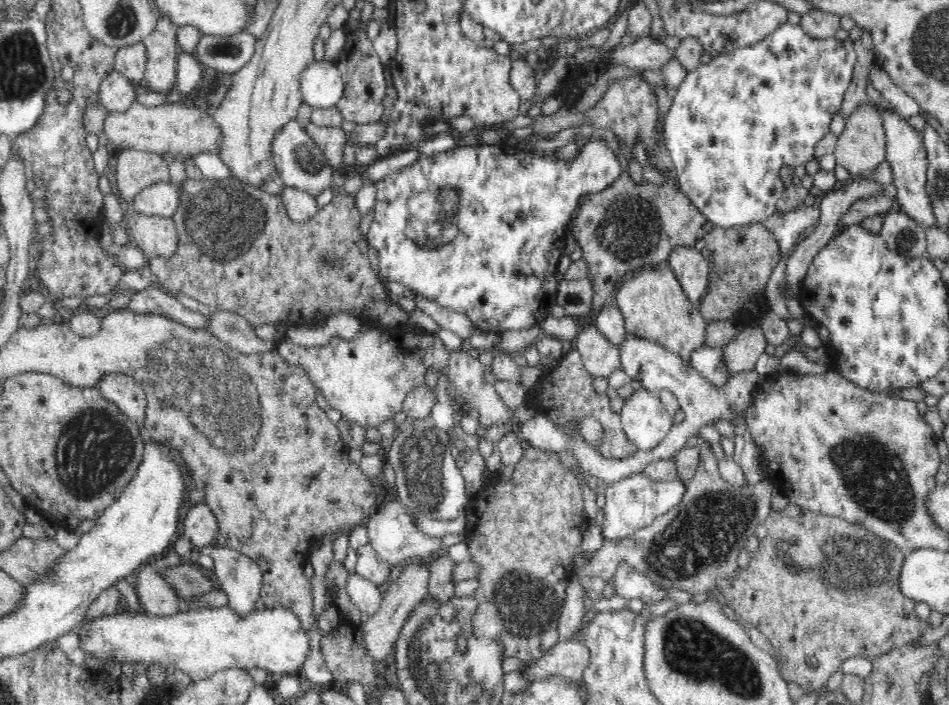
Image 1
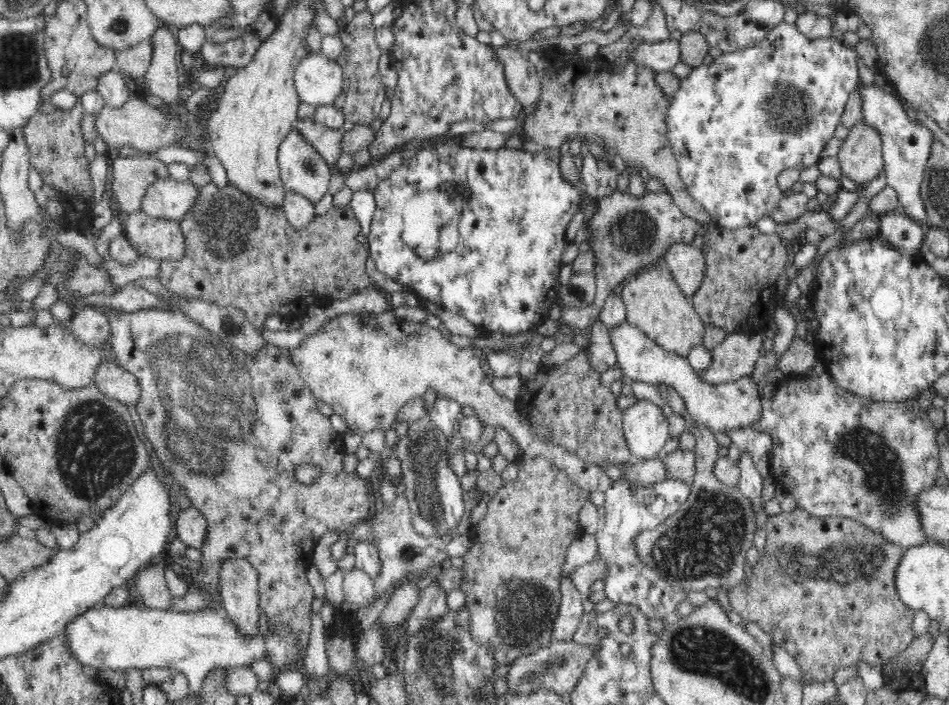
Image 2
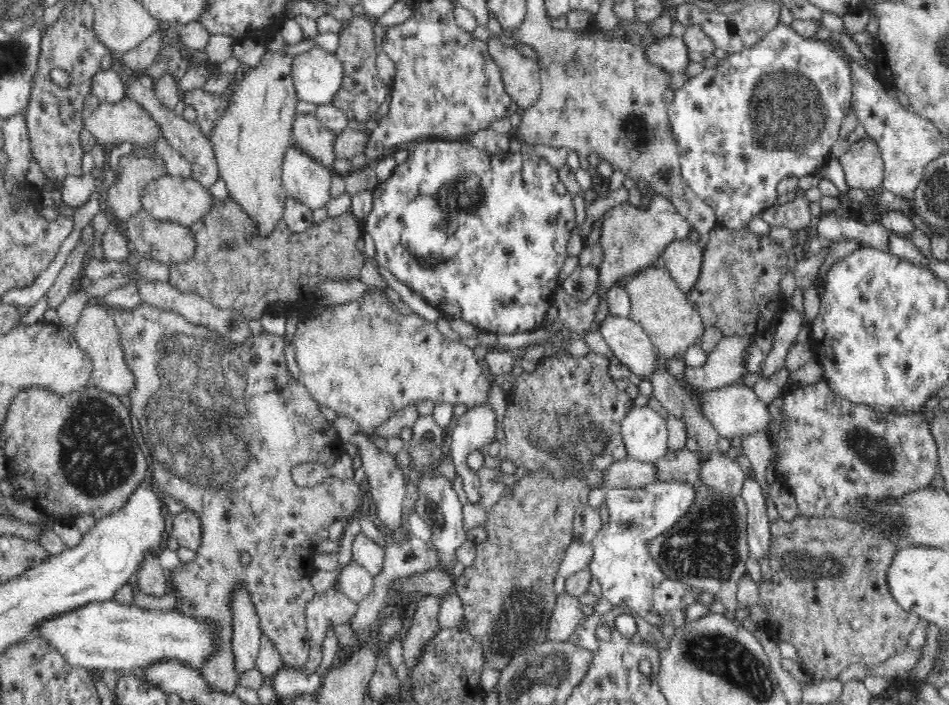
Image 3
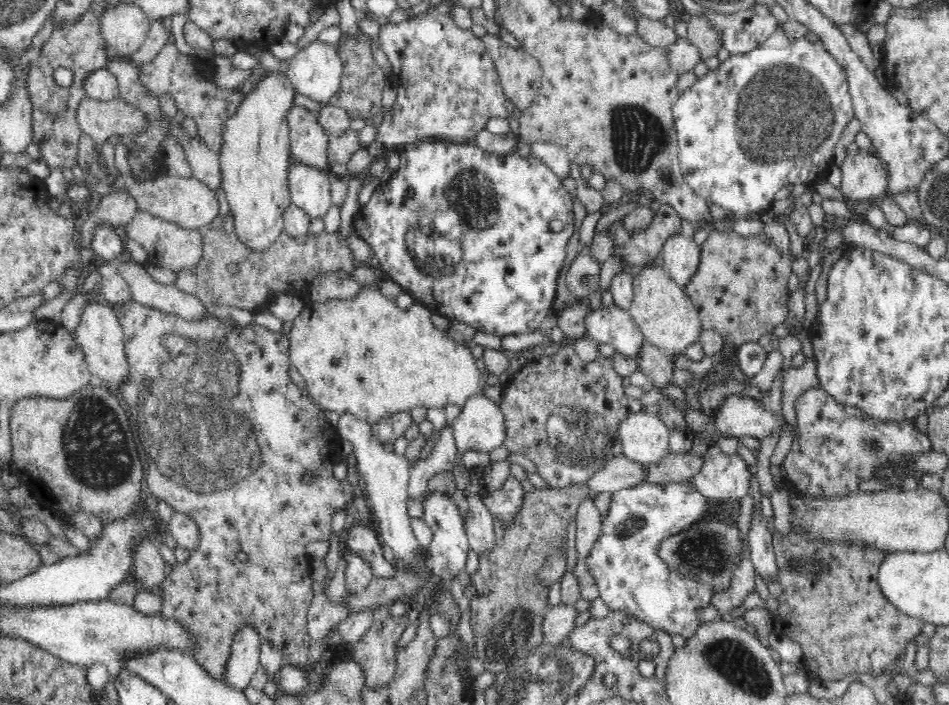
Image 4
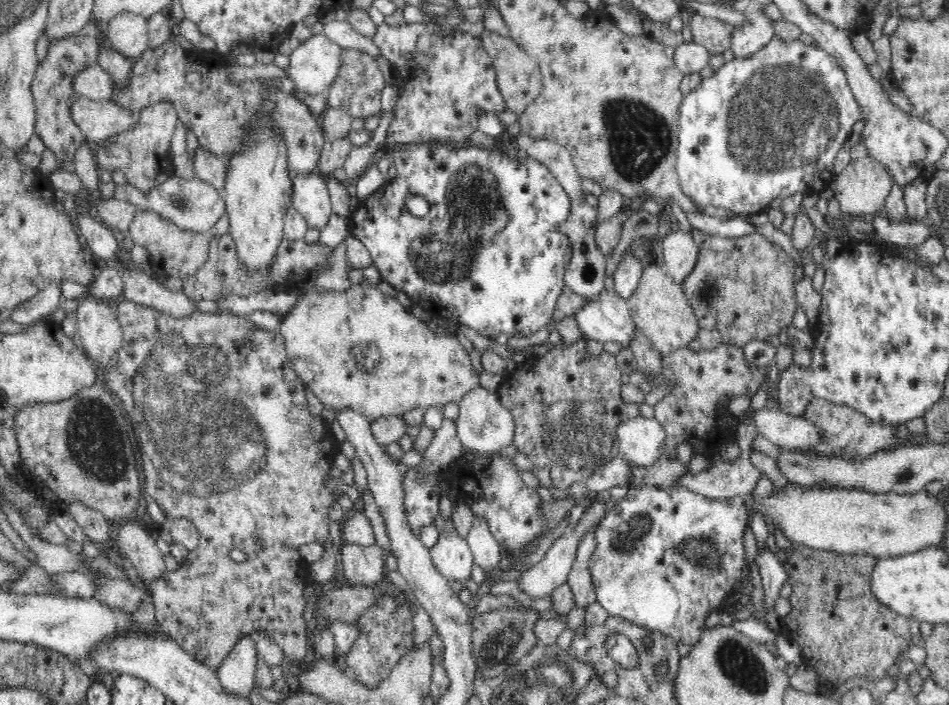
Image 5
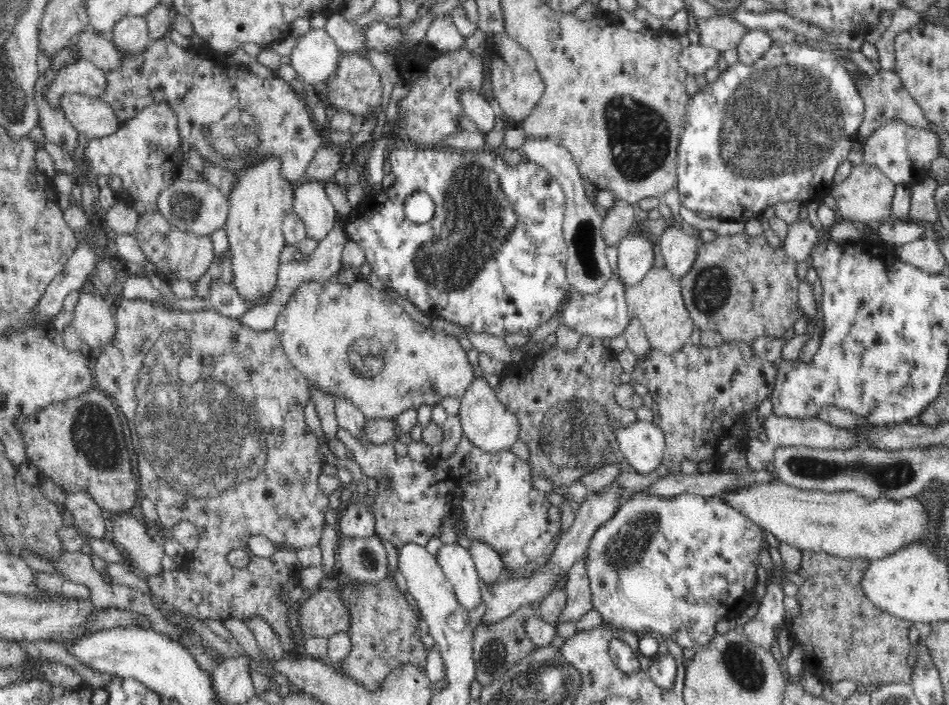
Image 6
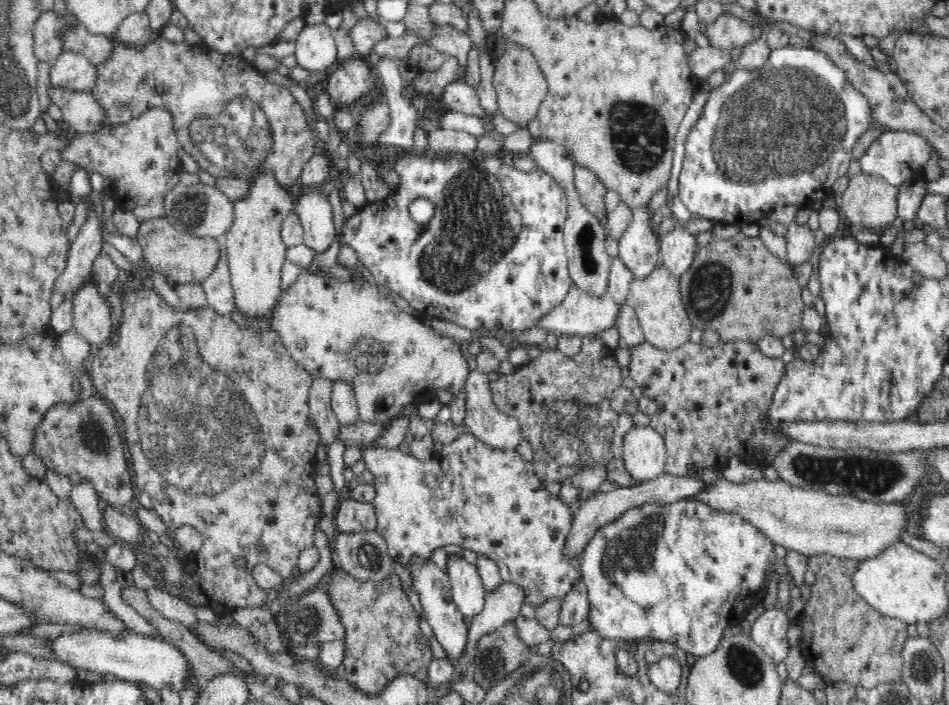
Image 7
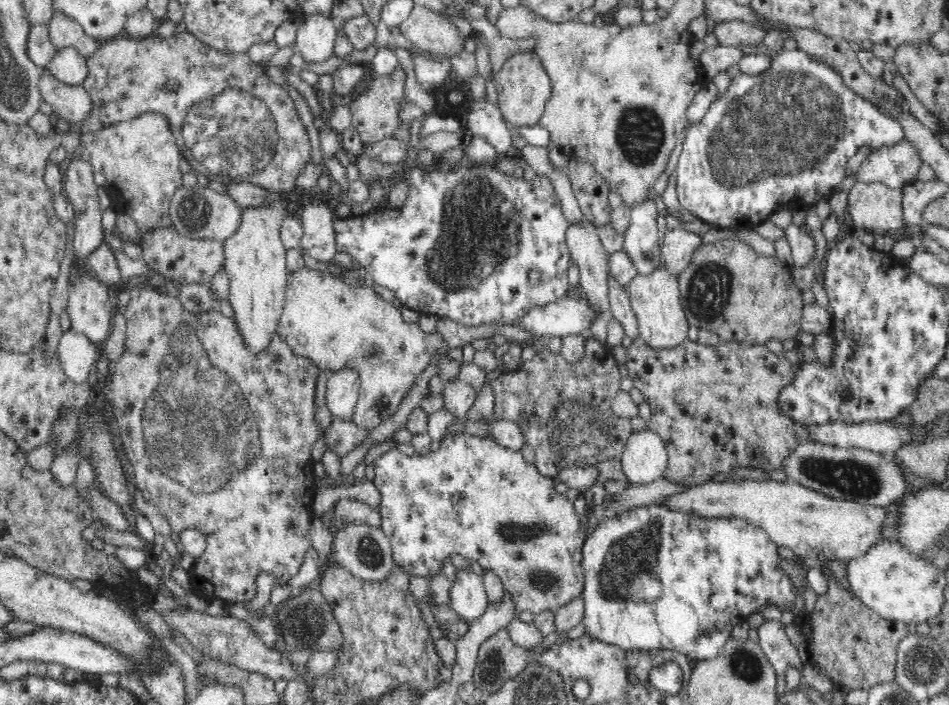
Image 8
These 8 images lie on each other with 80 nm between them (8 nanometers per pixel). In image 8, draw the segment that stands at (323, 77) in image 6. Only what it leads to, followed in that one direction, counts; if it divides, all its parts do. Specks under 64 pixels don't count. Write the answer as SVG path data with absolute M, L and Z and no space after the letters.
M314 12L305 18L302 17L294 48L304 57L306 63L324 62L334 56L337 33L331 15Z

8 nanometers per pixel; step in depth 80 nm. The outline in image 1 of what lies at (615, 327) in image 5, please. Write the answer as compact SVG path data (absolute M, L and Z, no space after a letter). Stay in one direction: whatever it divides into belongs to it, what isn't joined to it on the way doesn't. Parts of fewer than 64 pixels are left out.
M624 332L624 340L618 344L621 370L632 380L639 380L642 386L651 392L658 393L662 389L669 390L676 396L679 408L685 414L685 420L670 428L669 434L650 452L636 452L620 459L620 478L639 474L640 470L652 460L670 459L676 452L685 447L689 436L697 435L704 426L719 427L722 422L732 425L737 420L744 420L747 410L754 400L755 390L761 382L756 370L742 371L731 376L722 386L712 384L704 378L689 361L683 360L679 354L673 353L662 345L646 338L639 338L631 332Z

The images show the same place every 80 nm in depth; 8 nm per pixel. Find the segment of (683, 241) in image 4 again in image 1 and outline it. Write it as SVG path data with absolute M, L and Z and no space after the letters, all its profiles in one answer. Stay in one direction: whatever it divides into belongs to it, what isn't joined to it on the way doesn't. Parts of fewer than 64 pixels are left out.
M676 246L670 250L665 265L674 271L678 283L690 302L698 303L709 286L711 272L708 263L702 253L694 247Z

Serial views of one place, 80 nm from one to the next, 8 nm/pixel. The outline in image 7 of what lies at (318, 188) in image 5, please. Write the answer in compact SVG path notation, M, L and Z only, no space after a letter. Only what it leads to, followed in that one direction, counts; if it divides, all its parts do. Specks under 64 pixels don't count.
M318 192L304 194L296 204L296 212L303 227L304 245L314 251L314 256L325 253L338 239L328 197Z

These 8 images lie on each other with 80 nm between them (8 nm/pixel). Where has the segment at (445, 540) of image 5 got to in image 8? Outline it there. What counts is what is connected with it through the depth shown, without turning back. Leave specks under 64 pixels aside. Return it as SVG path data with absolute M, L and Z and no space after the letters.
M460 570L449 592L450 607L455 610L463 624L474 622L482 616L489 605L483 578L472 570Z

